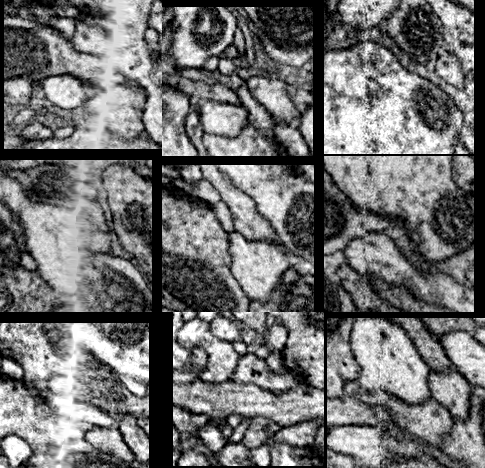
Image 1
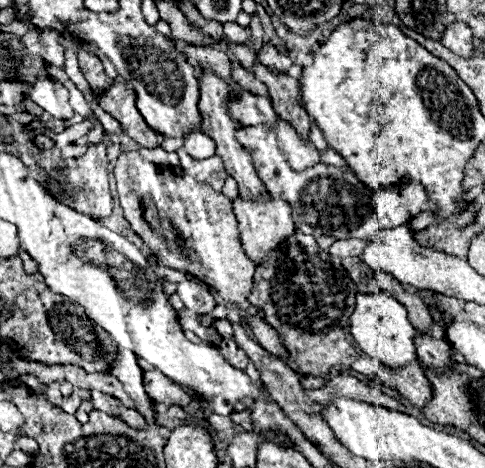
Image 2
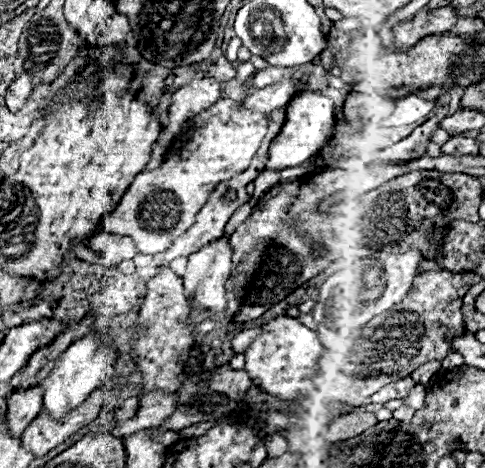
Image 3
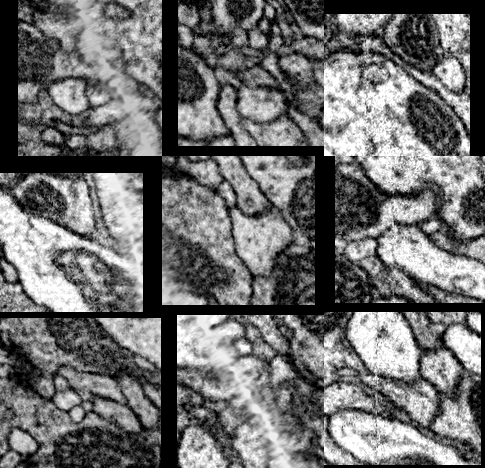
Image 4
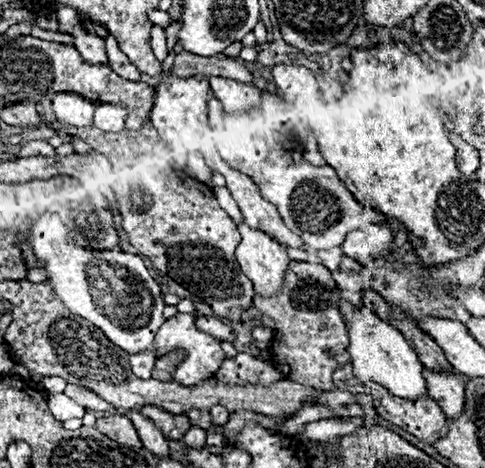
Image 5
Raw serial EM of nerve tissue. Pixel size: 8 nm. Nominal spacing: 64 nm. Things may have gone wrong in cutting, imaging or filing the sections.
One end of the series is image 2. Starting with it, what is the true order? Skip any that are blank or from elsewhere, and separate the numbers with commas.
2, 4, 1, 5, 3

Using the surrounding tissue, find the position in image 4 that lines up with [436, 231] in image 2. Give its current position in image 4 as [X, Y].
[452, 230]

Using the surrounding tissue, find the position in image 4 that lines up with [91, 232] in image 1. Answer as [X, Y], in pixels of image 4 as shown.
[83, 227]

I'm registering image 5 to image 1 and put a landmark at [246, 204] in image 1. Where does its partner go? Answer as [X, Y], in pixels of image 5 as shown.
[247, 187]

